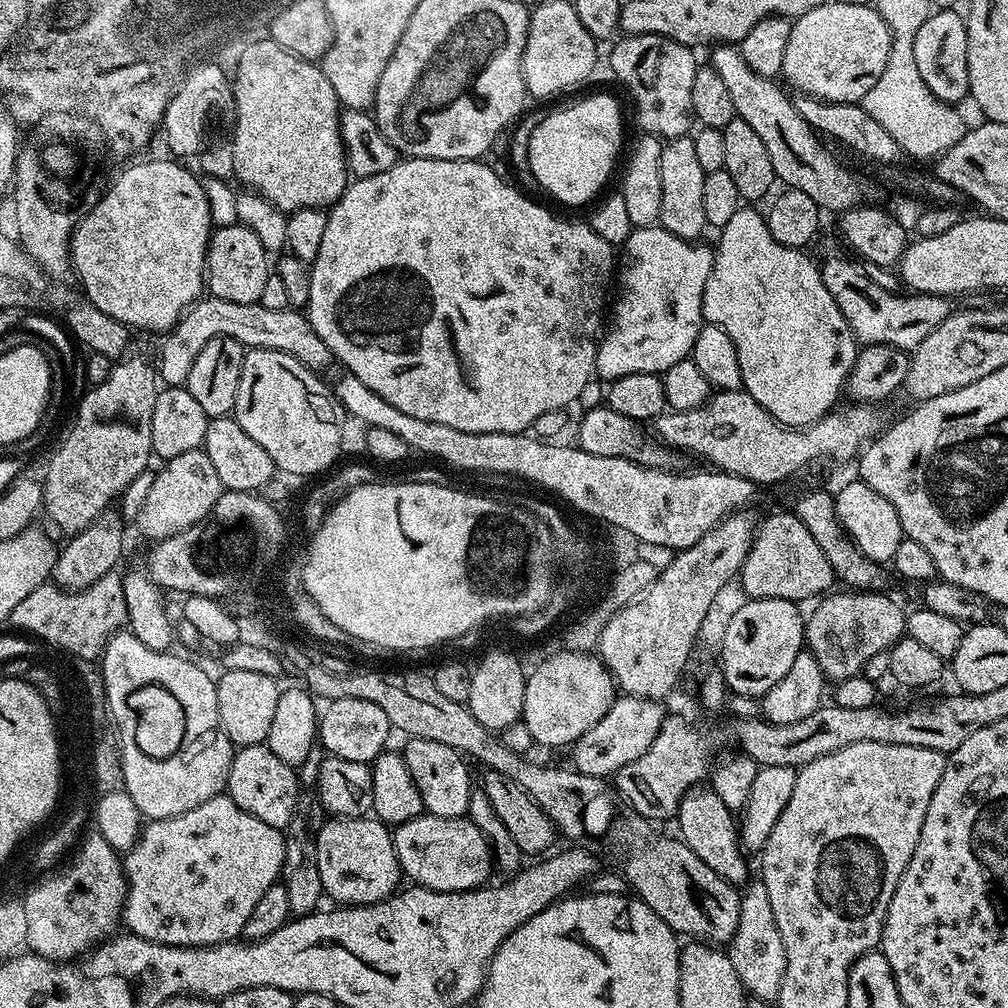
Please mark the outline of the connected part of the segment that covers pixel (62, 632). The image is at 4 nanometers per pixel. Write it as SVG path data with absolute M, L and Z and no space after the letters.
M115 571L107 572L98 582L79 590L62 588L55 582L38 586L14 606L11 627L32 638L41 636L46 643L69 652L72 658L95 661L103 656L108 639L128 624L124 581L116 575Z

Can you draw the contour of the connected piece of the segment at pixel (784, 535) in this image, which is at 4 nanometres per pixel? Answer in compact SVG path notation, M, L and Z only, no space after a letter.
M792 510L776 512L759 521L750 554L746 554L746 562L740 567L738 577L748 598L782 598L797 602L805 602L811 596L823 597L833 587L831 584L835 580L836 575L830 562L826 562L826 554L822 554L822 546L814 542L810 530L802 526Z

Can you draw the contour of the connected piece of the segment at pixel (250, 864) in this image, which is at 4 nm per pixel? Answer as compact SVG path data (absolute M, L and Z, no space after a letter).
M221 794L202 802L202 806L194 806L194 810L186 810L186 814L178 814L165 820L148 820L143 825L140 839L126 853L122 863L124 876L128 880L128 896L124 900L122 924L131 935L179 948L209 948L211 944L235 941L243 933L250 914L254 914L254 906L258 906L262 894L266 894L266 890L270 890L270 886L274 886L281 879L284 871L284 832L274 826L266 826L266 822L254 818L254 814L246 814L242 806L238 806L227 794Z

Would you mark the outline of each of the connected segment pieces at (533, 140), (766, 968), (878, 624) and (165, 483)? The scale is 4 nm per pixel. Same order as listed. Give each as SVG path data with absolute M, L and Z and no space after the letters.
M588 96L569 108L549 111L538 122L528 143L528 172L554 199L584 204L601 195L600 187L607 182L619 152L619 102L612 96Z
M759 878L753 879L743 889L738 930L730 942L730 955L745 989L755 999L775 1001L782 986L782 974L786 970L786 954L782 950L782 934L778 934L778 926L774 922L774 910L770 910L770 898L766 898L766 886Z
M833 591L831 594L825 595L823 599L817 603L821 604L818 605L812 613L810 611L807 613L804 626L804 638L807 651L811 652L812 657L818 662L818 666L822 666L825 677L832 682L839 682L851 676L861 675L866 666L866 662L870 662L870 658L874 658L874 654L887 652L892 645L900 640L901 636L905 635L905 609L900 609L890 597L883 596L883 591L840 591L844 592Z
M195 448L178 454L177 458L172 458L163 463L162 470L156 472L154 484L150 488L150 492L146 496L146 502L137 509L135 525L139 530L151 541L164 540L167 537L173 537L174 534L181 533L182 530L189 529L190 526L196 525L198 521L212 512L214 502L218 500L224 491L221 479L215 473L214 466L211 465L210 458L205 454L202 448Z

